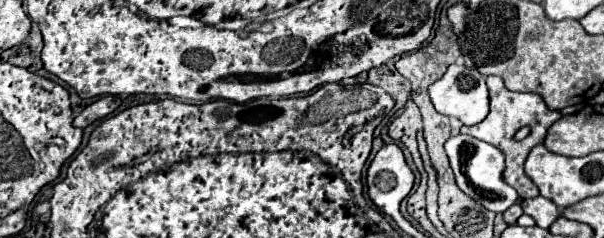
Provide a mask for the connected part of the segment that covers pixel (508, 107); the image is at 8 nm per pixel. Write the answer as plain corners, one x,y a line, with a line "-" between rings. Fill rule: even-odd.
488,76
486,78
486,84
490,88
490,112
488,116
480,122
480,124
474,124
474,126
462,126
460,132
466,132
478,140
484,140
492,146
496,146
504,156
506,156
506,168
504,168
504,180
520,194
522,200
528,200
528,198
536,198
538,196
538,190
536,186
532,184
532,180
528,180
528,176
524,174
524,160
528,156
528,152
542,144
544,138
546,138
546,132
548,128
562,118
562,114
558,110
550,110
546,106
546,102
538,96
538,94
520,94
520,92
508,92
504,82
500,82
498,76
-
522,126
530,126
530,134
516,142
512,140
514,132

